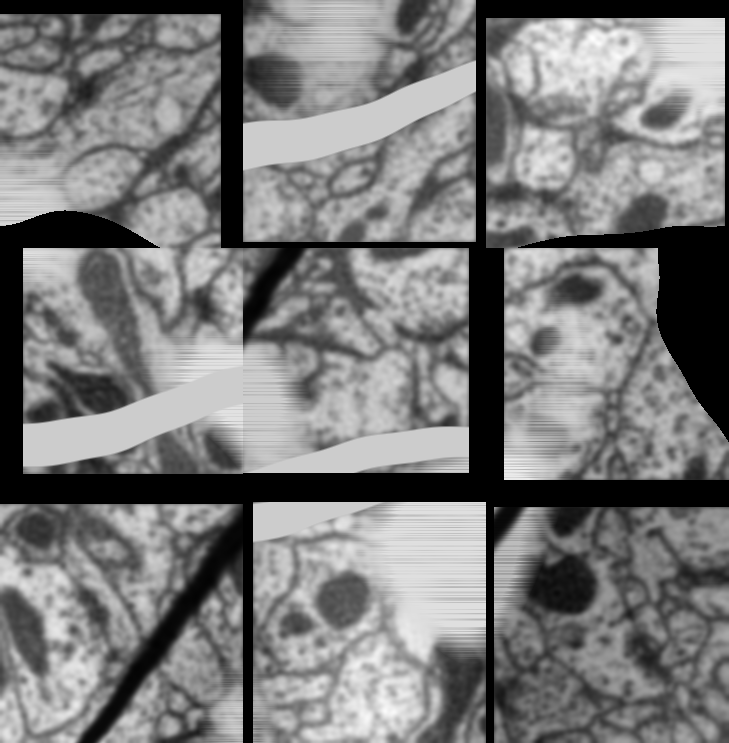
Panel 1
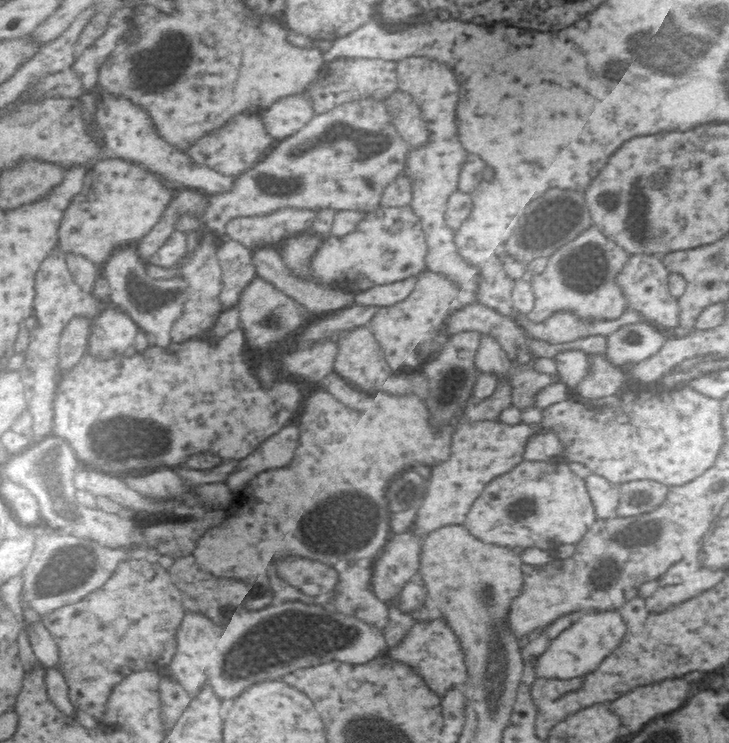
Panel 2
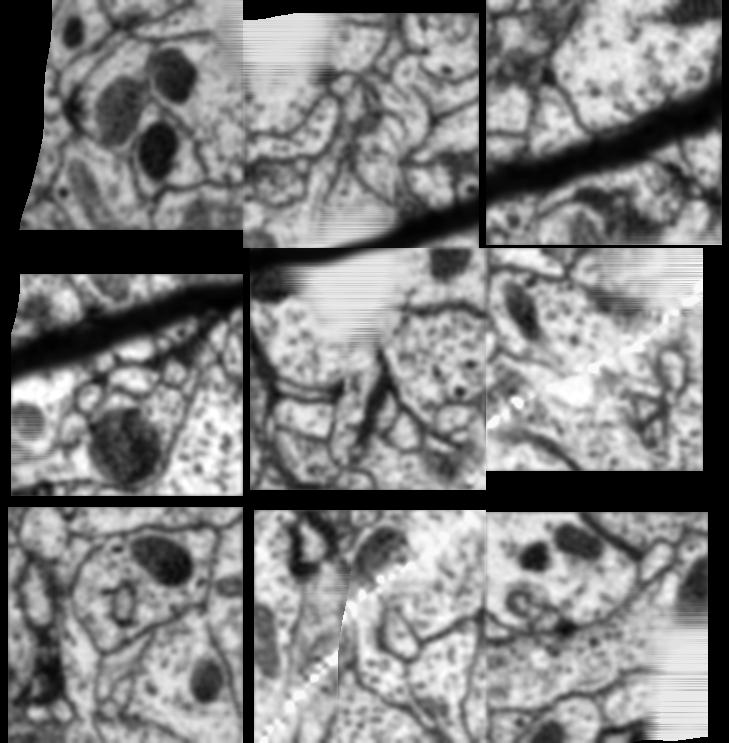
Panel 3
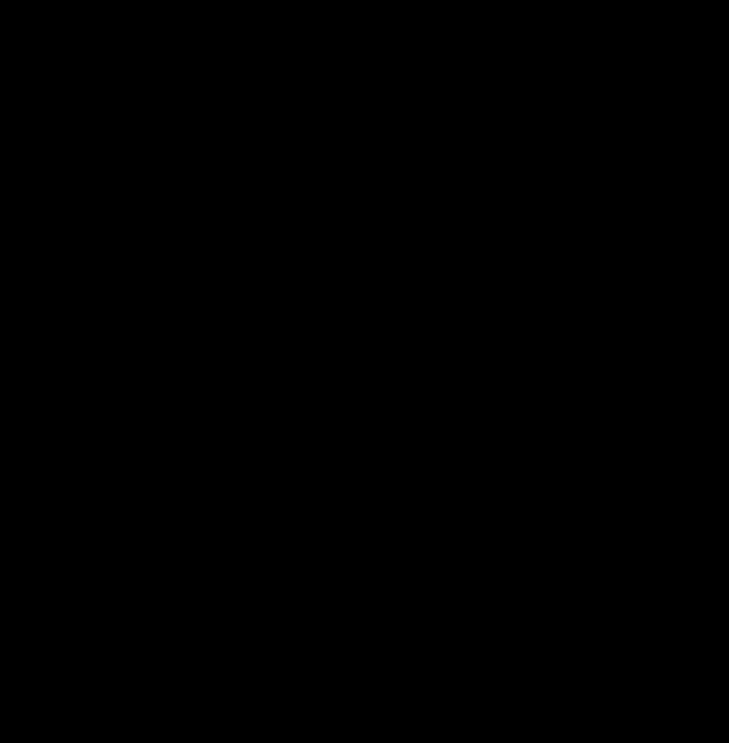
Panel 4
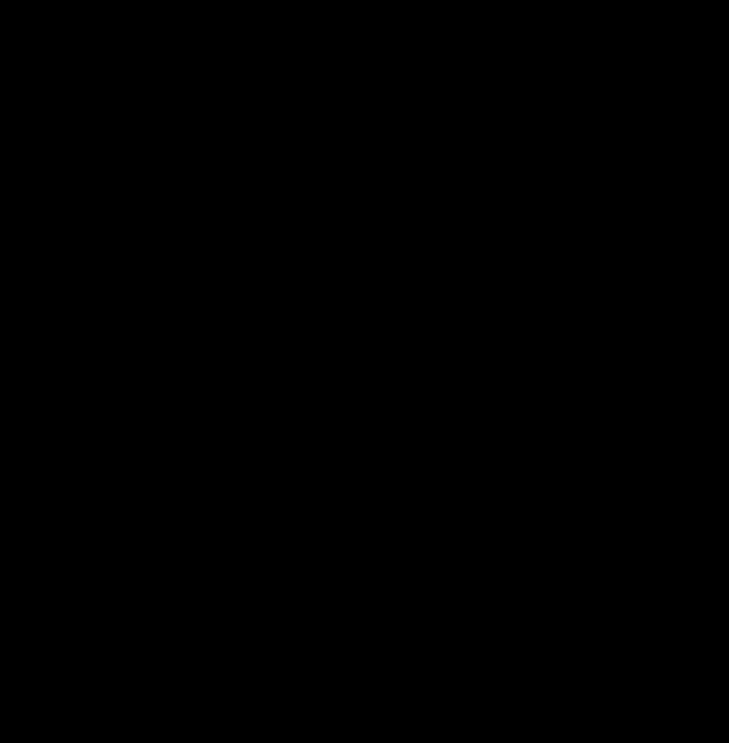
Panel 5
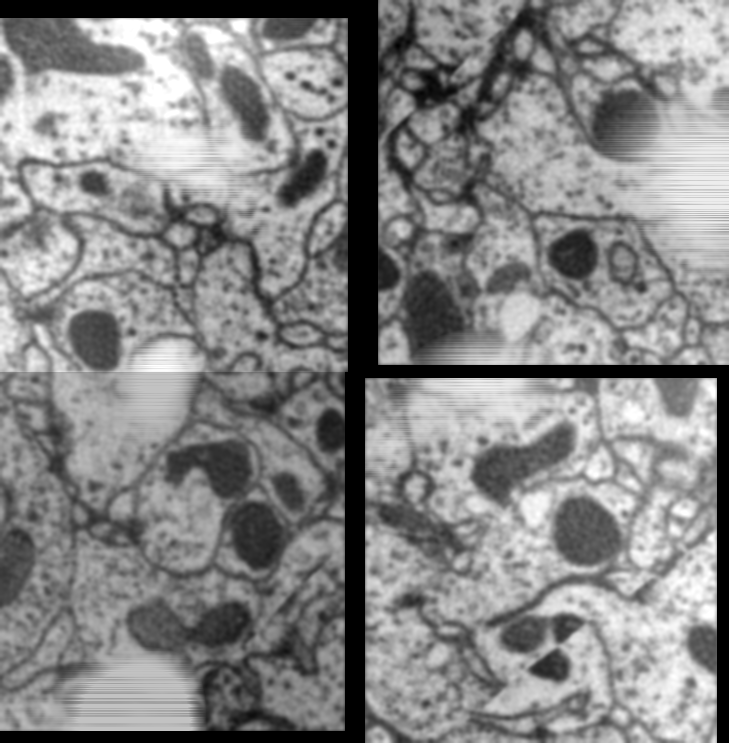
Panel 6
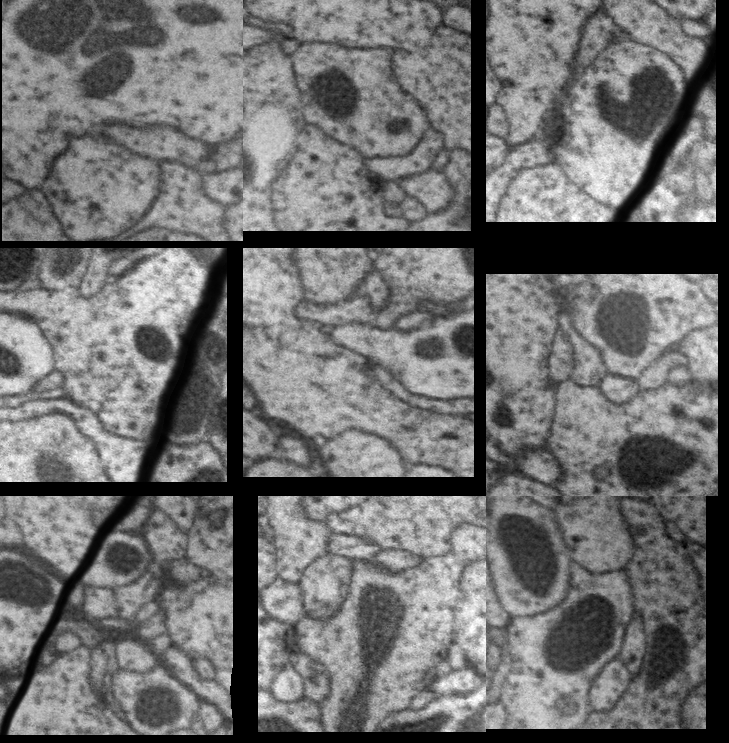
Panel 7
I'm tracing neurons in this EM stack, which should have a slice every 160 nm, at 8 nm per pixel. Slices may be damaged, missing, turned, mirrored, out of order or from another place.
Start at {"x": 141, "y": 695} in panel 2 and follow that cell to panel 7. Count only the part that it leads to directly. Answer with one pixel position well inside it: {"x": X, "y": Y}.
{"x": 436, "y": 193}

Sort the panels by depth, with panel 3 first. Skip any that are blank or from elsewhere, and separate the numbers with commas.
3, 6, 7, 1, 2

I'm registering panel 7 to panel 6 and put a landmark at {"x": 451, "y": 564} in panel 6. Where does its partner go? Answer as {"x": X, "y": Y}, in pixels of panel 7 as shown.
{"x": 362, "y": 267}

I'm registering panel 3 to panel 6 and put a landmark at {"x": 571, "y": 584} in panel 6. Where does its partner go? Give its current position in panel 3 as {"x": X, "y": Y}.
{"x": 542, "y": 458}

